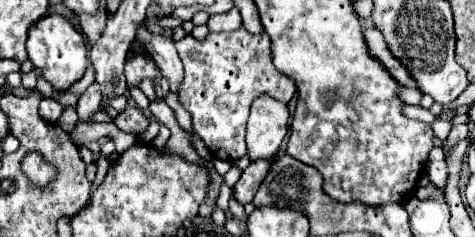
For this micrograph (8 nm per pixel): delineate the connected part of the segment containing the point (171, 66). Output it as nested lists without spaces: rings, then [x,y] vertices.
[[[142,23],[138,25],[138,39],[142,39],[146,43],[150,55],[154,57],[154,61],[156,61],[160,73],[162,73],[162,77],[170,85],[170,93],[178,95],[180,85],[184,81],[184,65],[178,57],[178,51],[176,51],[174,43],[164,35],[154,35]]]

